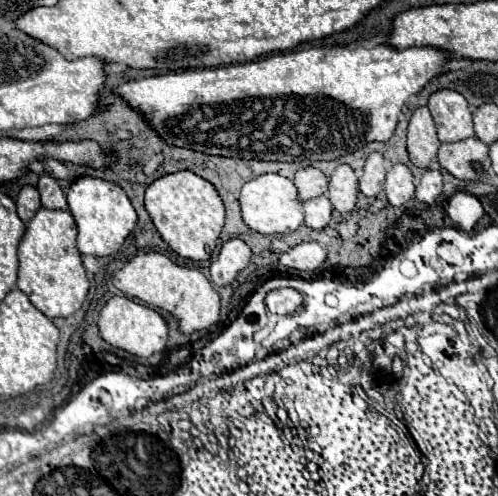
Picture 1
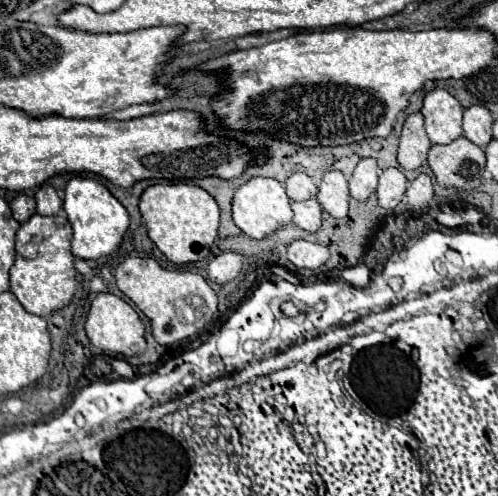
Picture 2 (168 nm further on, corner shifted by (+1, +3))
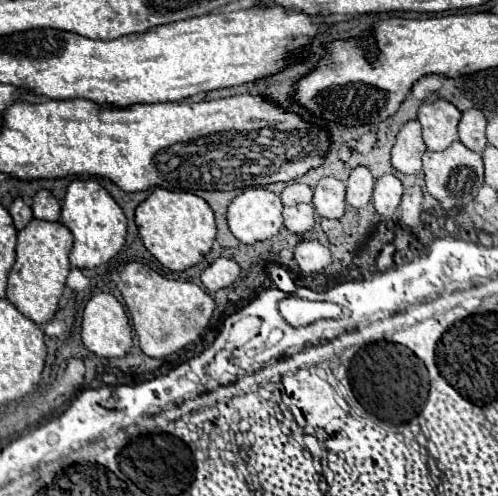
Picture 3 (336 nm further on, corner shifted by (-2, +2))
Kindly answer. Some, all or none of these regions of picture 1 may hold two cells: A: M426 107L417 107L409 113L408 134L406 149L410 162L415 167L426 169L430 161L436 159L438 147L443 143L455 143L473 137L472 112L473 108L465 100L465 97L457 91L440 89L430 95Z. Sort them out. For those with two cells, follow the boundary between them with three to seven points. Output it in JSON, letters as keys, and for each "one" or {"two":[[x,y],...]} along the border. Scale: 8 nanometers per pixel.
{"A":{"two":[[426,107],[432,116],[436,136],[442,143]]}}

